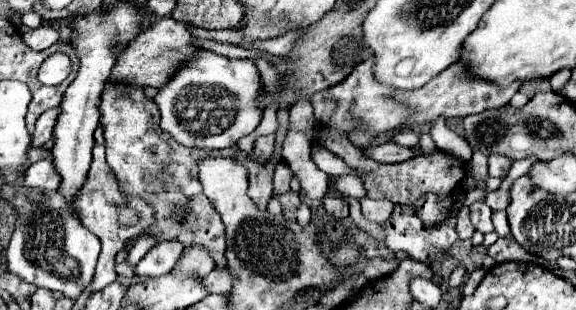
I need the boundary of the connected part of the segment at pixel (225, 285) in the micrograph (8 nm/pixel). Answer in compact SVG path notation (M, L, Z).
M227 268L221 270L211 270L211 274L207 274L203 278L203 284L207 284L207 292L211 294L227 294L233 286L233 276Z

